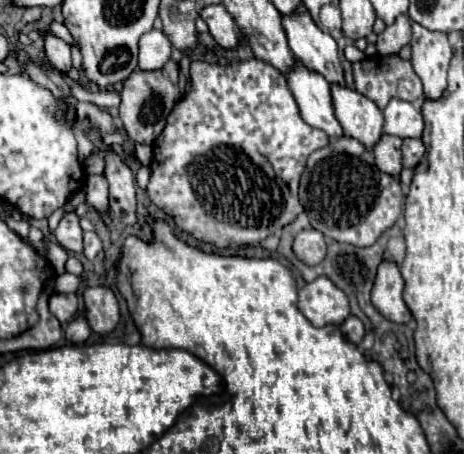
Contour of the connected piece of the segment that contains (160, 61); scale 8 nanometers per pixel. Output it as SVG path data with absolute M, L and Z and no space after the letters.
M150 30L140 38L140 54L138 68L156 70L162 68L170 60L172 44L162 30Z

